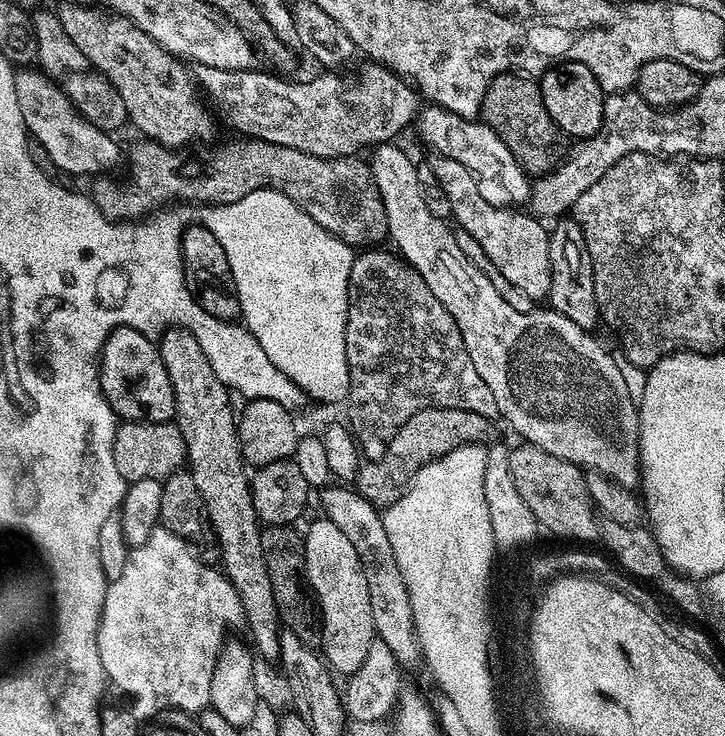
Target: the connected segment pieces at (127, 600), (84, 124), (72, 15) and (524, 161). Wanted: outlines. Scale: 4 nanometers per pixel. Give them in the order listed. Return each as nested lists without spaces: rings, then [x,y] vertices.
[[[163,526],[152,533],[136,553],[133,551],[127,557],[117,588],[105,604],[103,601],[96,634],[98,656],[105,660],[104,668],[112,675],[113,682],[132,695],[130,709],[134,717],[154,715],[165,706],[196,714],[199,708],[209,707],[212,676],[226,645],[224,635],[231,624],[245,619],[244,606],[240,593],[223,571],[219,567],[211,568],[183,536]]]
[[[20,70],[16,72],[14,90],[18,94],[18,106],[24,115],[24,124],[28,128],[31,139],[44,148],[44,156],[52,159],[52,164],[62,171],[68,172],[69,177],[76,175],[90,175],[93,178],[99,177],[99,172],[104,172],[116,160],[116,144],[98,126],[94,126],[88,119],[81,114],[79,108],[72,103],[67,91],[60,88],[55,79],[43,70]]]
[[[68,2],[58,8],[58,15],[66,34],[70,34],[74,46],[82,50],[89,65],[122,94],[131,127],[140,128],[141,137],[173,150],[184,150],[187,144],[211,138],[216,124],[204,109],[205,101],[196,100],[198,85],[193,73],[187,72],[177,57],[158,46],[146,30],[138,30],[130,18],[104,6],[87,8]]]
[[[504,72],[500,76],[495,76],[480,103],[480,116],[483,123],[490,125],[494,134],[498,134],[502,142],[506,142],[506,146],[514,154],[516,161],[529,174],[543,174],[552,171],[559,164],[564,163],[570,151],[569,145],[560,144],[565,143],[566,140],[564,131],[556,125],[554,118],[550,118],[544,105],[540,85],[531,75]]]

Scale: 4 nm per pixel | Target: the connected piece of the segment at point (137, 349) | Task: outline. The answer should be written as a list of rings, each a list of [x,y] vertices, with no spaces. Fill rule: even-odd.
[[[115,328],[108,336],[108,341],[104,344],[104,351],[100,354],[100,387],[104,391],[104,396],[112,405],[112,409],[116,412],[117,417],[123,418],[125,421],[144,421],[146,423],[166,423],[171,421],[176,415],[176,398],[174,396],[174,386],[170,380],[170,374],[166,372],[166,366],[160,357],[159,347],[154,343],[151,335],[139,332],[136,328]]]

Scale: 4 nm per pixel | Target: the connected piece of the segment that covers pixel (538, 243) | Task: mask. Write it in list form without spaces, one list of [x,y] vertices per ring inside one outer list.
[[[439,154],[431,158],[432,176],[440,183],[458,227],[466,230],[466,234],[472,235],[478,246],[486,250],[486,258],[490,258],[490,262],[498,266],[498,274],[502,274],[502,278],[507,278],[513,286],[518,286],[522,294],[530,294],[533,302],[543,301],[550,290],[552,277],[549,229],[543,228],[540,225],[543,223],[527,211],[524,213],[524,210],[517,210],[515,207],[499,208],[486,202],[486,198],[478,194],[476,179],[470,174],[470,170],[466,170],[466,166],[462,166],[462,162],[454,162],[454,158]]]

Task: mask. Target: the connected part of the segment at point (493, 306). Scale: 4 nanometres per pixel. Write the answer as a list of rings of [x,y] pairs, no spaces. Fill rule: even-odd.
[[[389,142],[387,144],[378,144],[371,149],[372,160],[370,159],[370,167],[372,169],[372,177],[380,191],[382,198],[382,206],[386,210],[386,222],[388,223],[388,236],[390,240],[396,243],[395,251],[417,272],[422,278],[422,282],[426,282],[426,286],[430,286],[430,294],[434,294],[434,298],[438,298],[438,302],[442,302],[442,306],[446,306],[446,310],[450,310],[450,318],[454,318],[454,322],[458,322],[458,330],[462,334],[462,342],[464,343],[464,354],[468,358],[468,362],[473,373],[480,375],[480,380],[485,384],[487,395],[490,397],[491,403],[498,411],[504,415],[504,420],[520,435],[521,441],[538,446],[542,450],[546,450],[548,454],[554,454],[554,458],[562,458],[566,462],[576,464],[582,470],[588,472],[599,472],[601,476],[615,478],[621,485],[632,486],[636,480],[641,479],[640,475],[640,410],[637,401],[634,399],[633,389],[630,387],[629,377],[626,372],[620,369],[621,361],[611,356],[598,341],[592,337],[593,333],[582,326],[574,326],[574,322],[570,322],[570,318],[566,318],[562,314],[545,310],[533,310],[531,312],[523,312],[522,310],[514,310],[514,306],[510,306],[510,302],[506,302],[506,298],[502,298],[502,294],[498,294],[498,290],[494,290],[494,282],[490,282],[490,278],[478,266],[474,266],[474,262],[470,262],[462,254],[462,250],[456,241],[456,233],[450,227],[447,228],[438,217],[432,213],[432,208],[428,205],[428,200],[424,197],[424,188],[420,185],[420,176],[416,173],[416,168],[412,165],[412,160],[399,148],[399,143]]]

